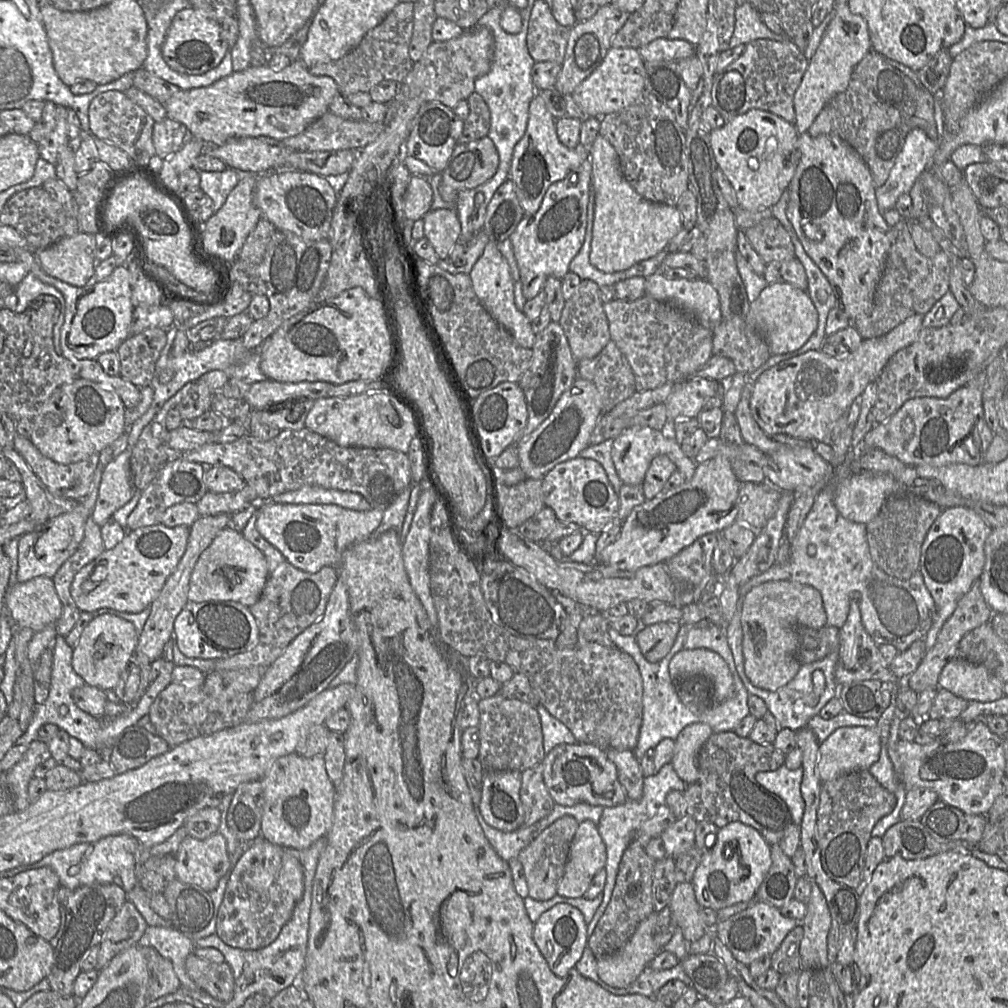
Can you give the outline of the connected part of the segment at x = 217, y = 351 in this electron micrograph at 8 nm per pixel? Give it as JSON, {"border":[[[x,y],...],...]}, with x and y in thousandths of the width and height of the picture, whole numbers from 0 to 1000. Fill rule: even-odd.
{"border":[[[215,314],[197,320],[197,326],[201,326],[205,323],[211,323],[214,326],[216,331],[209,336],[211,340],[197,348],[188,347],[187,345],[182,352],[177,354],[171,352],[171,344],[176,329],[176,322],[167,326],[166,339],[159,351],[158,357],[156,358],[154,374],[150,380],[150,384],[153,387],[152,398],[145,410],[136,416],[130,425],[127,425],[125,428],[127,431],[128,445],[131,445],[134,442],[141,427],[151,418],[165,398],[172,394],[183,382],[196,377],[200,372],[208,368],[219,367],[224,370],[227,376],[239,377],[246,381],[267,377],[267,375],[258,367],[258,351],[256,348],[245,346],[242,343],[240,336],[219,336],[219,330],[225,317],[226,315],[223,314]],[[161,366],[171,366],[173,369],[172,375],[165,381],[161,381],[156,377],[156,369]]]}

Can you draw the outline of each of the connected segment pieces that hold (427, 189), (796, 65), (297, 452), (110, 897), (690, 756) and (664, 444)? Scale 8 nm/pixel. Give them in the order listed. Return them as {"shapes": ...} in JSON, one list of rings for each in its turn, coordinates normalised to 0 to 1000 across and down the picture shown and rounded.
{"shapes":[[[[409,174],[404,184],[400,210],[402,216],[413,219],[428,207],[430,190],[422,176]]],[[[750,39],[739,45],[734,57],[708,75],[705,88],[706,105],[719,120],[745,108],[765,111],[789,123],[788,93],[795,83],[803,60],[786,40]]],[[[303,424],[299,427],[279,427],[273,435],[264,438],[257,438],[246,431],[232,438],[203,440],[175,452],[198,459],[202,464],[210,462],[229,464],[242,475],[244,480],[253,485],[257,496],[269,496],[275,490],[294,486],[303,481],[313,481],[323,485],[355,489],[365,497],[368,504],[382,506],[409,477],[404,449],[388,444],[339,443]]],[[[113,875],[79,879],[72,883],[60,879],[58,893],[64,903],[66,919],[55,940],[54,956],[47,971],[51,982],[69,988],[72,987],[73,974],[81,963],[82,952],[93,938],[100,936],[109,915],[126,894],[126,887]]],[[[688,717],[676,724],[670,733],[666,758],[674,772],[682,779],[692,775],[691,750],[695,740],[707,727],[702,718]]],[[[629,423],[619,427],[608,437],[606,453],[614,474],[619,480],[637,480],[642,465],[646,457],[653,451],[661,451],[671,461],[680,478],[685,477],[691,464],[691,459],[682,453],[675,444],[672,438],[664,433],[660,433],[656,428],[644,424]]]]}

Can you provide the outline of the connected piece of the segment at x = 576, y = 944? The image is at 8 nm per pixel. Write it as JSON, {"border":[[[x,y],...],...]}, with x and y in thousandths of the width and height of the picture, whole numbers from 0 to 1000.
{"border":[[[556,896],[541,904],[530,917],[529,933],[541,950],[547,964],[562,969],[577,949],[582,938],[582,917],[578,907],[570,900]]]}

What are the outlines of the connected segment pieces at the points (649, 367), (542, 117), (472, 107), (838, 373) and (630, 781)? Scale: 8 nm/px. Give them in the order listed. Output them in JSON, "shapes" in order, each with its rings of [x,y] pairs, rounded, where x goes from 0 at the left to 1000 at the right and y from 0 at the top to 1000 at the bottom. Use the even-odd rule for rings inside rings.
{"shapes":[[[[638,293],[629,299],[607,297],[599,301],[606,337],[622,355],[629,373],[631,388],[648,387],[659,381],[675,379],[688,373],[707,353],[706,327],[698,324],[688,313],[667,302]]],[[[533,91],[525,104],[522,130],[510,146],[505,170],[505,177],[512,185],[513,195],[521,213],[533,210],[546,184],[560,178],[579,159],[585,158],[585,147],[576,143],[570,147],[563,147],[556,141],[551,121],[552,118],[543,108],[537,93]]],[[[469,91],[463,98],[465,114],[460,119],[460,125],[453,143],[461,143],[484,134],[487,123],[487,113],[479,96]]],[[[911,312],[903,313],[877,332],[857,336],[850,346],[834,355],[804,347],[760,367],[747,381],[744,408],[748,417],[763,433],[779,431],[798,438],[821,438],[829,418],[862,380],[869,379],[882,356],[908,338],[915,315]]],[[[601,743],[601,749],[612,762],[613,772],[623,794],[634,794],[639,784],[639,767],[628,744]]]]}

